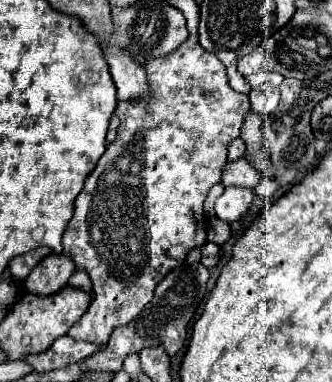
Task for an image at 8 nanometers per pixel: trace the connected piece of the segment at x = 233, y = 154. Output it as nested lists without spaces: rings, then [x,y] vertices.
[[[242,138],[232,140],[232,144],[228,144],[228,162],[242,158],[244,152],[246,152],[246,144],[244,144],[244,140],[242,140]]]

